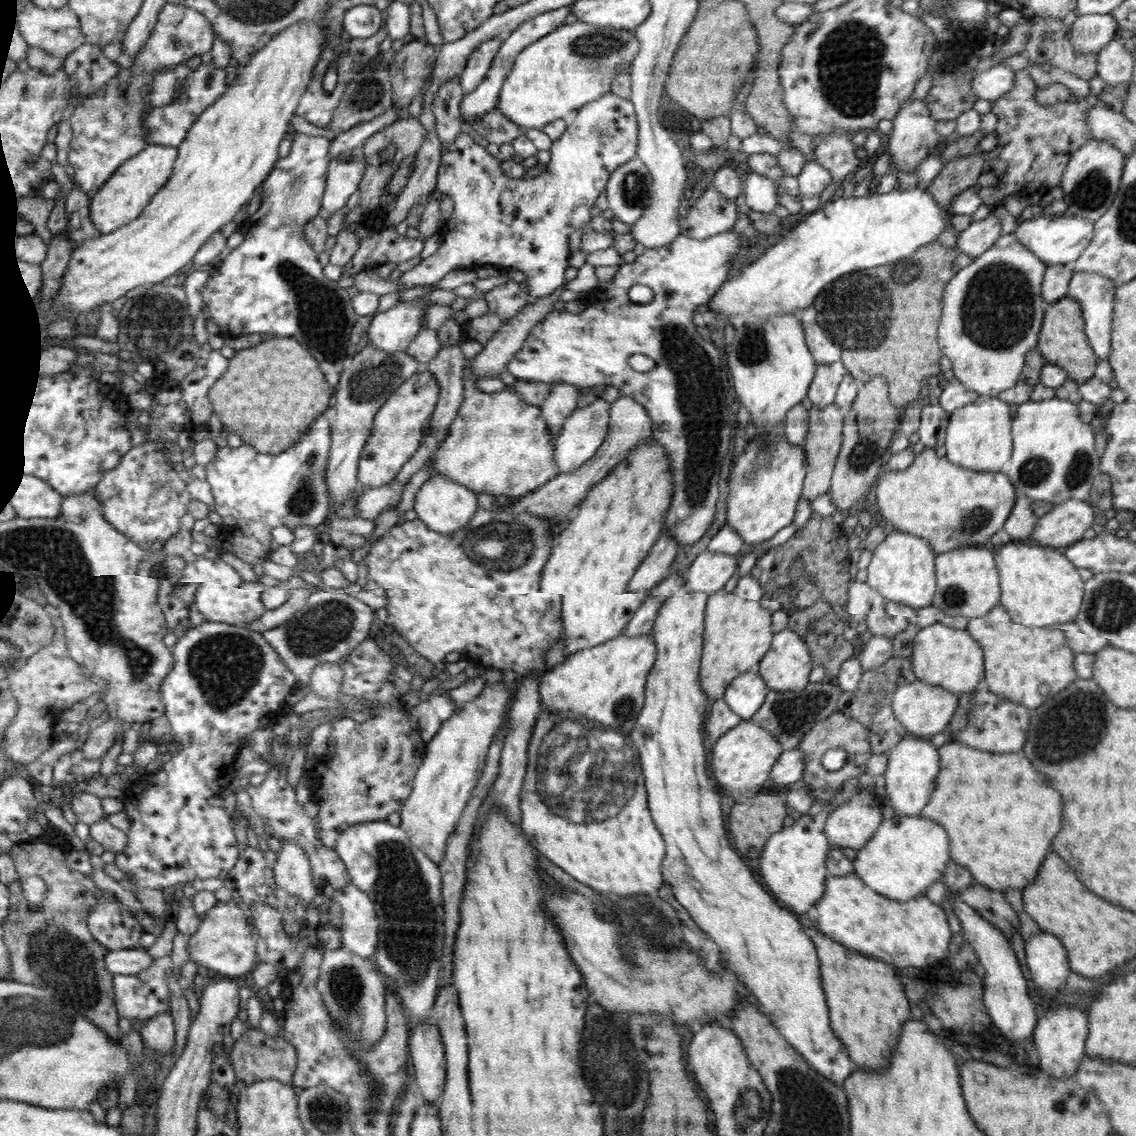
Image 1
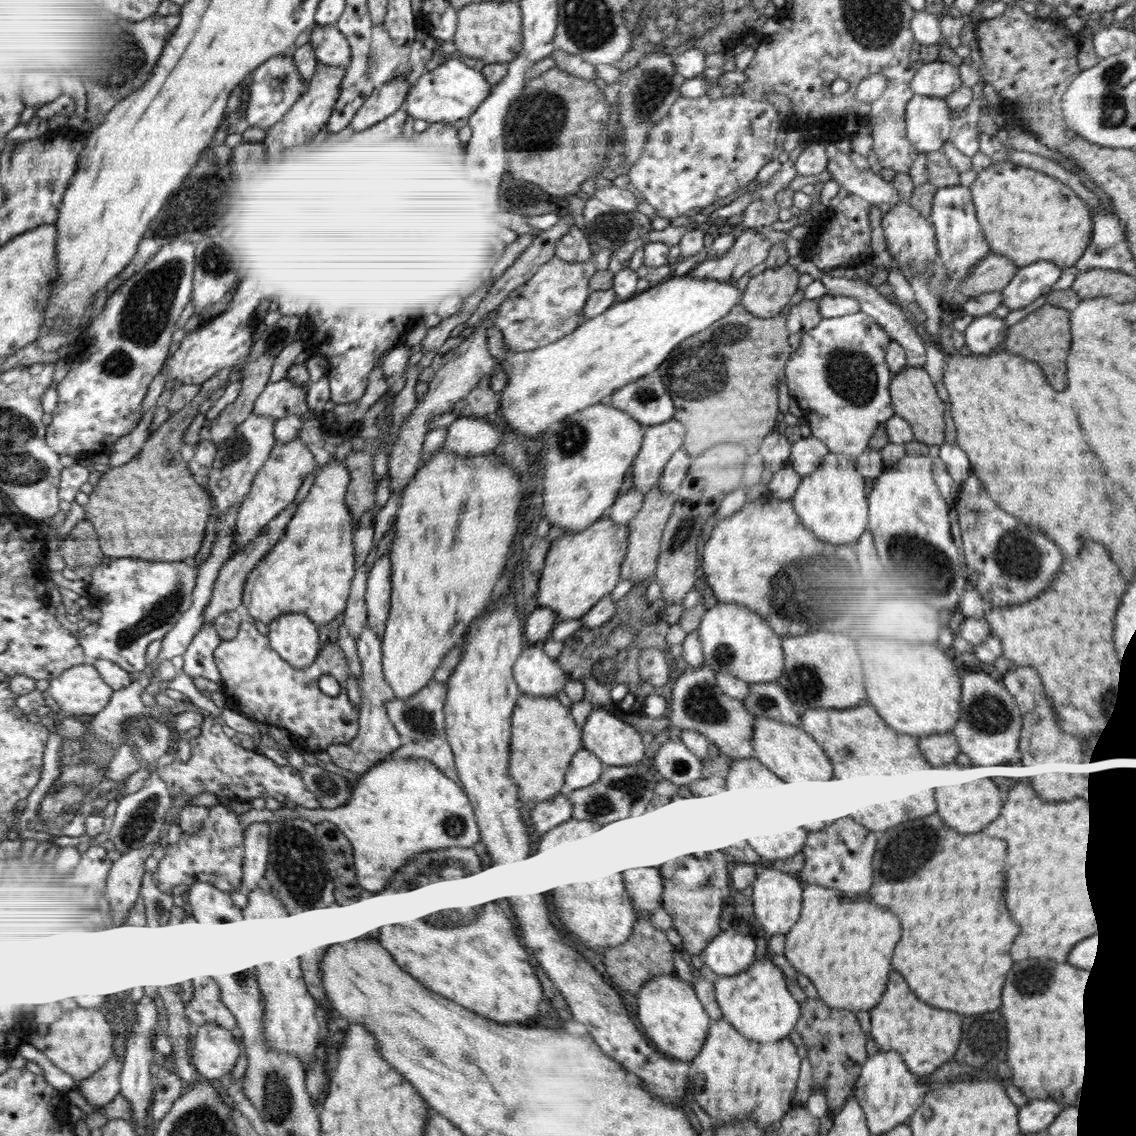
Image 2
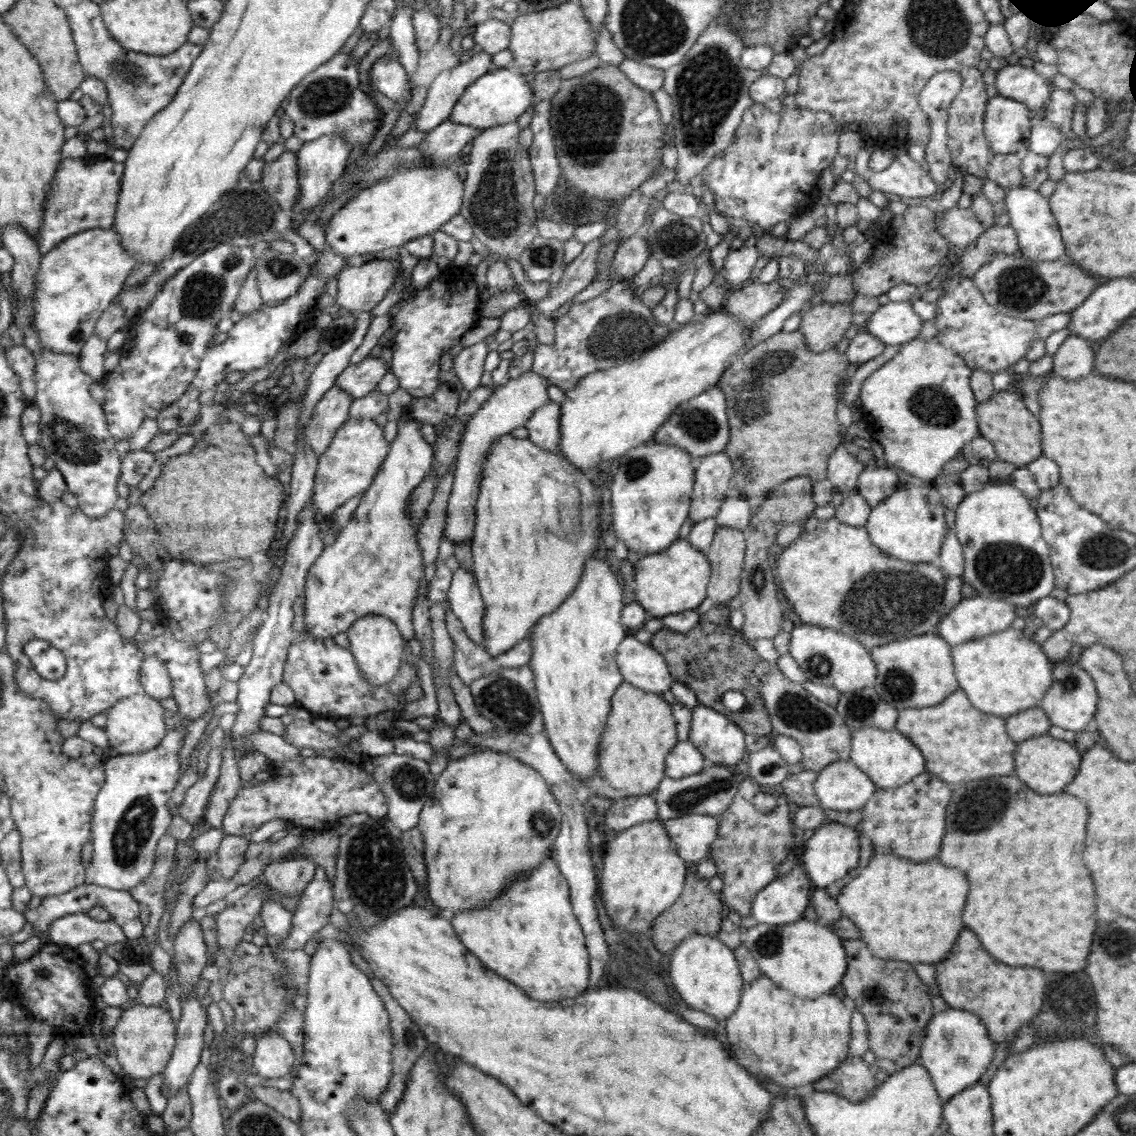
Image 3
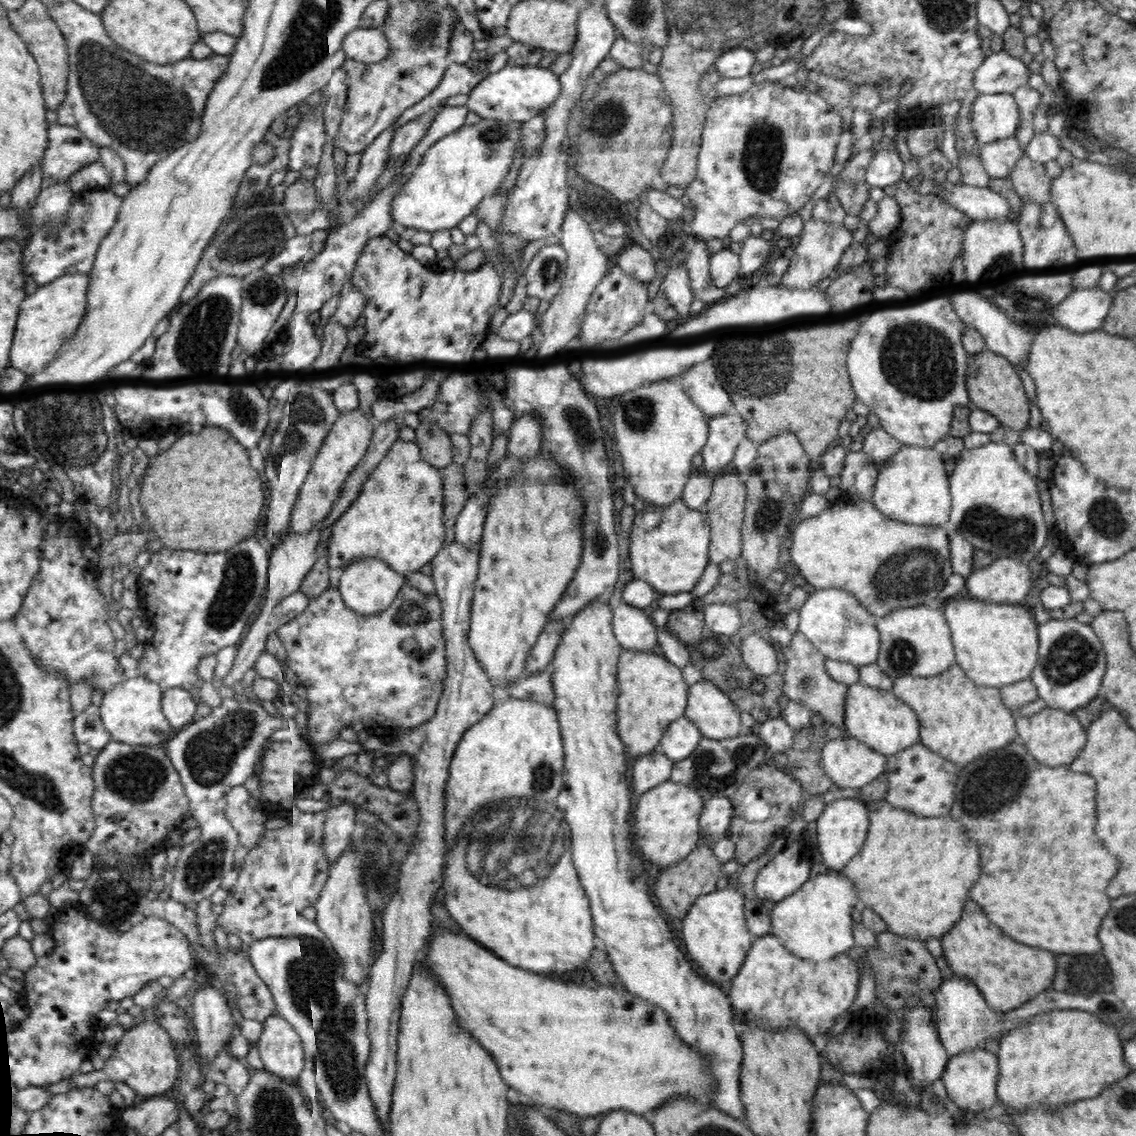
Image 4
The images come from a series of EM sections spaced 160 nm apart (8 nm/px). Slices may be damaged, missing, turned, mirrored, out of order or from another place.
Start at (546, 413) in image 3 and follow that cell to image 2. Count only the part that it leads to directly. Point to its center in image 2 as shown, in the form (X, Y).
(467, 437)

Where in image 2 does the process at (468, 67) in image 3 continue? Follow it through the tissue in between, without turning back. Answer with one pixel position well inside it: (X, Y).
(382, 104)

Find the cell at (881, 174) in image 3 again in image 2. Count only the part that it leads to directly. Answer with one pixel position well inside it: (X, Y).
(866, 184)

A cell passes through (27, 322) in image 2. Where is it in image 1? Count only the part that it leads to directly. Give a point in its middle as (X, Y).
(124, 196)

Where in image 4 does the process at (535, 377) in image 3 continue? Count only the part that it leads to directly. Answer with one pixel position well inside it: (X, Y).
(587, 266)

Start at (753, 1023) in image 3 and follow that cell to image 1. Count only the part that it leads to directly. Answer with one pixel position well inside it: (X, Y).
(856, 916)

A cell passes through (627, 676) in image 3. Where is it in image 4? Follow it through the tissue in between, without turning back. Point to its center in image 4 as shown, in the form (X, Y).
(634, 629)

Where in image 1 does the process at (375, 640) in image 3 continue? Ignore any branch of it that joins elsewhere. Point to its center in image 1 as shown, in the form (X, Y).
(446, 505)

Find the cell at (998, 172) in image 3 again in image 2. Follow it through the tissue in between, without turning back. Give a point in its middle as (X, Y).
(940, 172)

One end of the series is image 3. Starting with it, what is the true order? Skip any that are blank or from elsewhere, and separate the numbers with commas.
3, 2, 4, 1

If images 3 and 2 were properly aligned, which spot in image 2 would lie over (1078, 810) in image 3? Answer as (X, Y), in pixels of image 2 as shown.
(994, 855)

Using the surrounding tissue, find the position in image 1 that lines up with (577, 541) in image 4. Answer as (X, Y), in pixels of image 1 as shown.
(681, 488)

